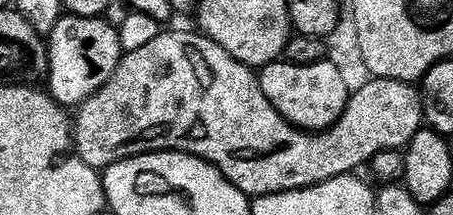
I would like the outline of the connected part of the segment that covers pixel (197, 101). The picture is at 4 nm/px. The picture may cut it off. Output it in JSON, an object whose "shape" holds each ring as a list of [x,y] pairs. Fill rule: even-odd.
{"shape":[[[164,28],[157,39],[145,43],[145,47],[137,47],[137,51],[123,53],[119,58],[117,67],[93,95],[89,95],[83,100],[73,113],[73,144],[75,151],[85,163],[89,163],[97,171],[102,171],[114,161],[120,161],[126,157],[136,157],[139,153],[153,153],[156,151],[174,151],[177,153],[192,153],[194,157],[199,157],[202,161],[207,161],[210,165],[221,170],[225,179],[233,183],[242,193],[246,193],[248,198],[269,195],[271,192],[285,192],[290,189],[303,189],[311,185],[319,184],[327,179],[333,179],[334,176],[342,173],[355,173],[358,165],[366,166],[371,157],[383,152],[386,149],[402,150],[413,139],[413,135],[424,124],[423,108],[421,107],[421,95],[418,88],[410,81],[401,79],[389,79],[388,77],[371,77],[370,81],[356,93],[348,96],[345,107],[341,115],[327,129],[318,131],[308,131],[300,129],[297,125],[292,125],[265,99],[265,91],[261,91],[261,83],[256,70],[250,65],[239,62],[230,53],[225,51],[224,47],[218,45],[212,38],[209,38],[202,31],[190,33],[187,29],[167,29]]]}

